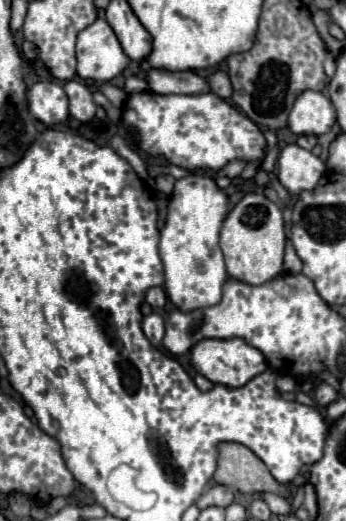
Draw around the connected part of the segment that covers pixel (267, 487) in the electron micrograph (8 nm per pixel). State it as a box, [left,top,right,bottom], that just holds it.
[213,442,289,498]

